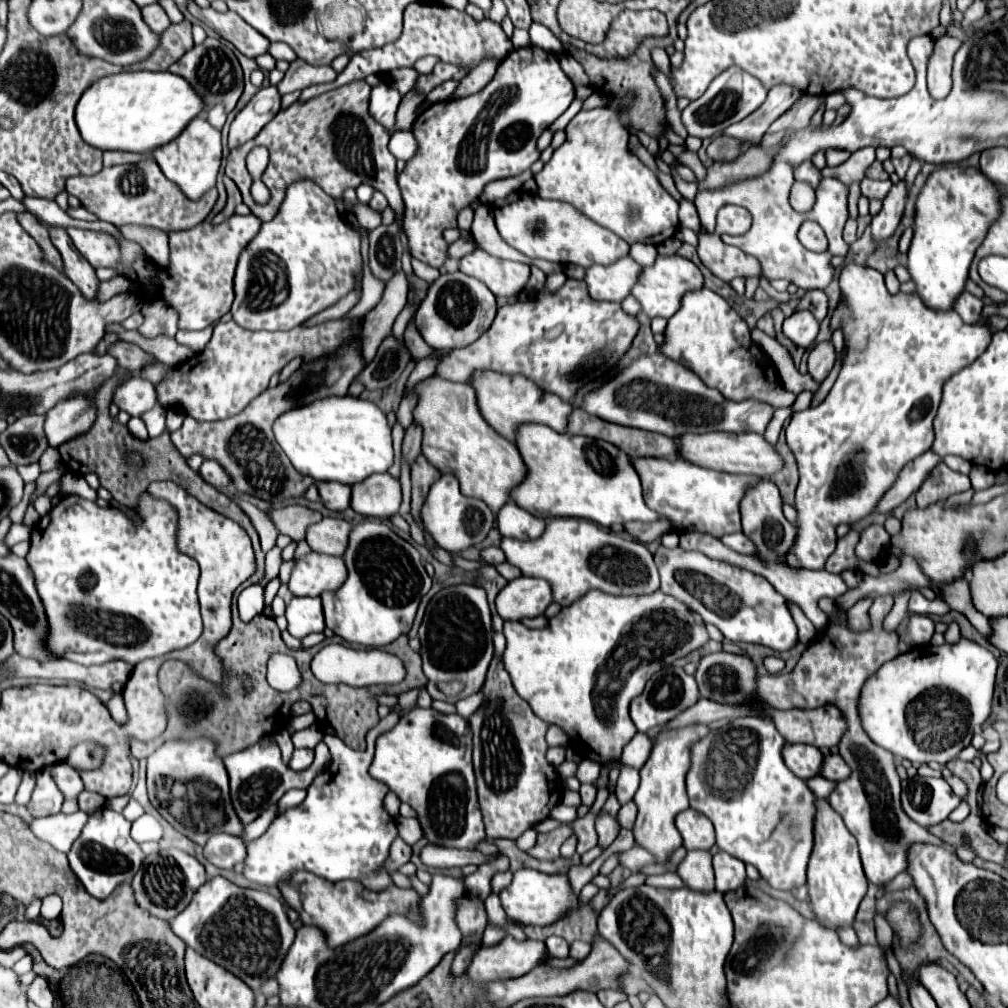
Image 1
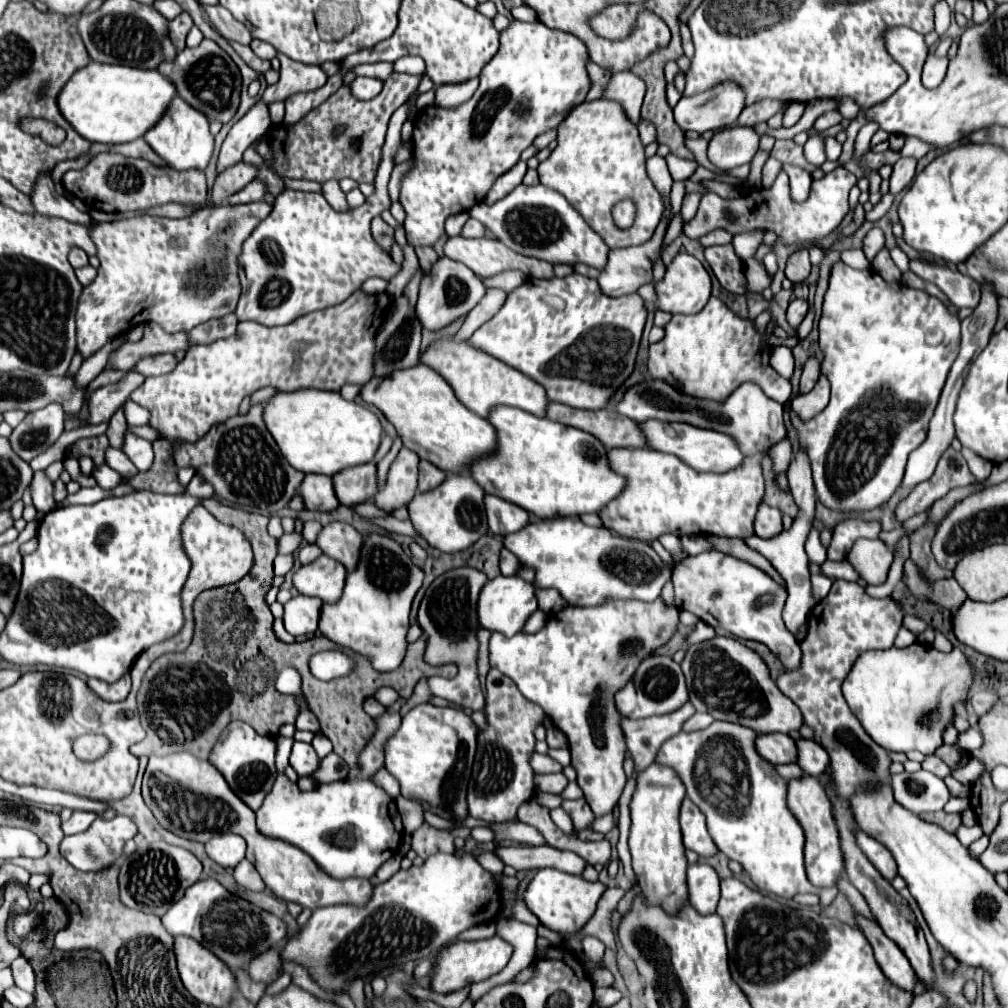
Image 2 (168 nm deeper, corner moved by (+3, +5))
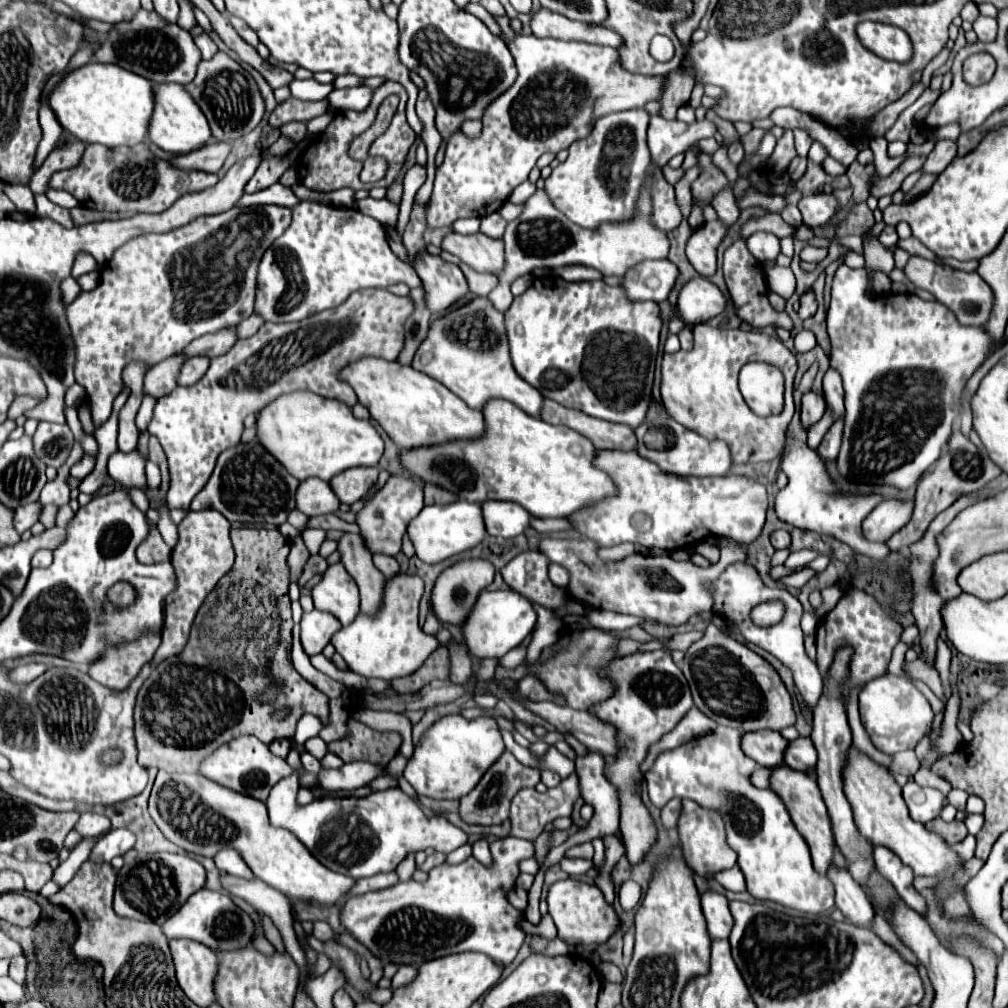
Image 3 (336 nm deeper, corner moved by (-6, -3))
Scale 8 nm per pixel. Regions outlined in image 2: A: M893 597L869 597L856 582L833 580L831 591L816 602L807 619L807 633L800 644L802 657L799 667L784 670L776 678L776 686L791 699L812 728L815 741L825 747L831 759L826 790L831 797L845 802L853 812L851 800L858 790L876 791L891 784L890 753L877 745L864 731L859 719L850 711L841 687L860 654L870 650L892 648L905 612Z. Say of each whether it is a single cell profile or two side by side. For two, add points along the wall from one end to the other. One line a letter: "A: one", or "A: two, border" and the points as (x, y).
A: one

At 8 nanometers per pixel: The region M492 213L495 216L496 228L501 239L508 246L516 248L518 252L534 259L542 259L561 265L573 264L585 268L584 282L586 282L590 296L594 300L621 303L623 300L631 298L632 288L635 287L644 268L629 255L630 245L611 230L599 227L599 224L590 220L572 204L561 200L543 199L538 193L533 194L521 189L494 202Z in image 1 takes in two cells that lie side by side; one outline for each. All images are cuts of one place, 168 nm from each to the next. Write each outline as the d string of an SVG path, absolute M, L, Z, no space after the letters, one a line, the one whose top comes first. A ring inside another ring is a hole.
M518 190L492 204L496 228L508 246L534 259L561 265L573 264L589 268L608 266L629 255L629 244L611 230L599 227L579 209L561 200L543 199L538 193Z
M627 255L608 266L594 265L586 268L584 282L594 300L621 303L631 298L632 288L635 287L643 269Z

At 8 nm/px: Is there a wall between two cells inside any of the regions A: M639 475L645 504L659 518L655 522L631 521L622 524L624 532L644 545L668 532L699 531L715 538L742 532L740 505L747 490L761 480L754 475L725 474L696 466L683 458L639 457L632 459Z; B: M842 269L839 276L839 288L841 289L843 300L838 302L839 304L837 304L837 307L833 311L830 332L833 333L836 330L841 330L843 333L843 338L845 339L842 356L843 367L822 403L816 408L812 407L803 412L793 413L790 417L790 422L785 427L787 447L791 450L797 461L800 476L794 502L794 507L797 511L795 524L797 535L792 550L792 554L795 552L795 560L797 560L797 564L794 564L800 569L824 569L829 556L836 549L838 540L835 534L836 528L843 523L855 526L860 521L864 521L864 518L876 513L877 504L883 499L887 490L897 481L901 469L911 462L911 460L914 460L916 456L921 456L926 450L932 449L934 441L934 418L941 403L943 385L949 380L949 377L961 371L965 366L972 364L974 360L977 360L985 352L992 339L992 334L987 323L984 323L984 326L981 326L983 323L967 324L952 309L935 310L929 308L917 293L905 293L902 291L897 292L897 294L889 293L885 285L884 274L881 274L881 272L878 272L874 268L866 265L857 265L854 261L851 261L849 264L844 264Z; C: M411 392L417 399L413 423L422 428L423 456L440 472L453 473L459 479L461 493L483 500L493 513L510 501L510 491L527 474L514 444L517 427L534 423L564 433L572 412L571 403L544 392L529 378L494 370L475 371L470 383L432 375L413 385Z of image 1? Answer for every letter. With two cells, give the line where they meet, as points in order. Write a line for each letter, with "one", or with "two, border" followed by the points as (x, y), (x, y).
A: one
B: one
C: two, border (468, 383), (474, 391), (476, 406), (480, 414), (499, 434), (513, 443)

